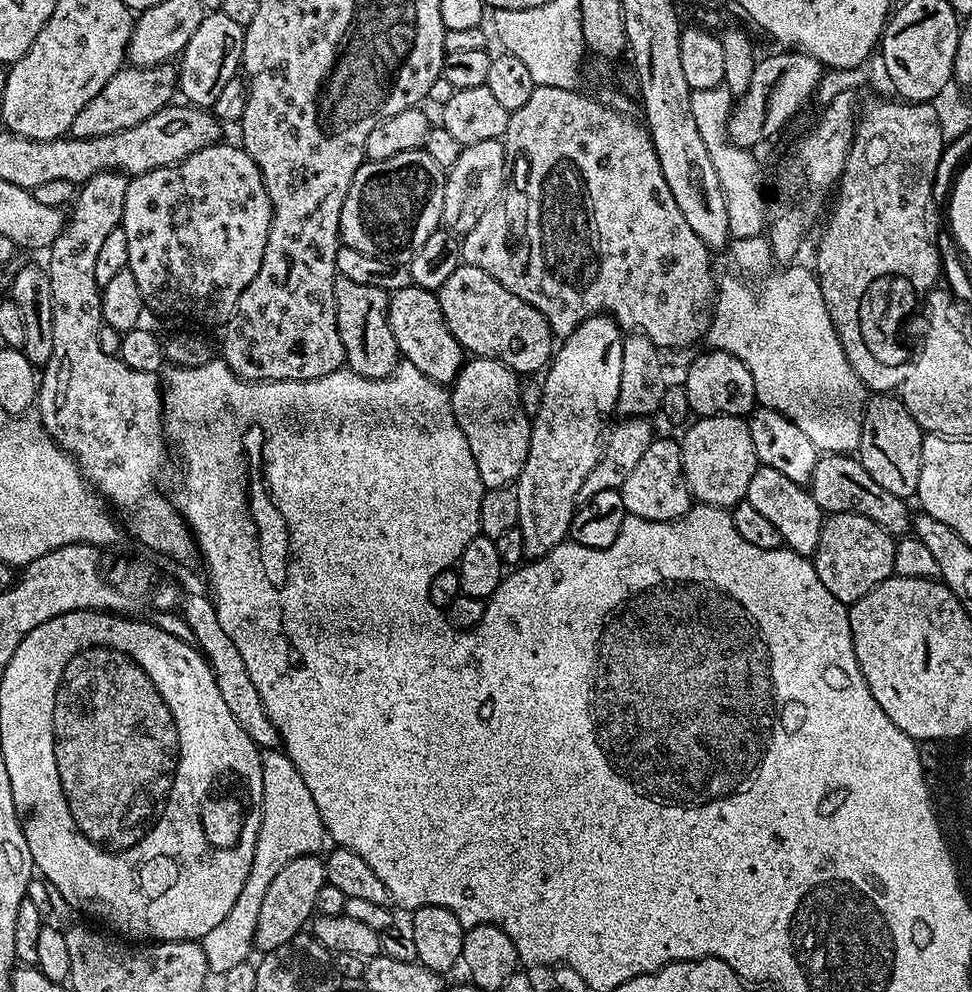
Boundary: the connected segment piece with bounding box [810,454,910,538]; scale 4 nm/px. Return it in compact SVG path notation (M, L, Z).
M821 455L814 466L810 491L814 502L818 502L818 506L826 514L834 512L862 514L862 518L878 522L878 526L882 526L882 530L886 530L894 538L903 537L909 531L909 501L898 494L890 494L890 490L882 490L882 486L878 486L878 482L874 482L870 474L866 474L866 470L855 455Z

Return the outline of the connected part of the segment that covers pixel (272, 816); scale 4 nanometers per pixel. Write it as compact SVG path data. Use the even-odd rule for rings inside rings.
M265 748L260 753L262 758L262 822L258 830L258 842L254 846L254 862L250 866L250 874L246 874L246 882L238 893L234 906L230 906L230 914L210 930L202 941L202 947L208 959L208 971L222 974L238 966L238 962L248 960L254 952L256 931L262 914L262 902L266 899L266 890L270 882L280 873L282 866L294 862L299 856L314 856L326 844L324 823L318 814L318 806L314 806L314 798L310 794L306 782L302 782L302 774L290 762L290 758L280 748Z

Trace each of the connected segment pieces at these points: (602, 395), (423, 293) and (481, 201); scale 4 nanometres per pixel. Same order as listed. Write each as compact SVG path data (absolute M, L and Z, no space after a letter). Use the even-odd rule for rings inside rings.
M601 314L586 318L569 336L559 341L543 373L542 406L538 406L538 414L531 417L530 450L526 454L526 466L522 466L522 474L514 485L518 494L518 527L522 530L525 557L544 556L554 550L554 546L569 539L572 516L578 507L576 495L598 462L606 439L608 415L616 412L618 385L622 382L624 337L625 333L611 316Z
M415 286L393 292L388 297L388 317L401 357L418 366L426 378L445 386L451 385L466 362L466 353L454 334L450 334L450 326L446 326L439 295Z
M503 139L474 142L461 147L458 162L447 169L442 198L442 224L453 234L474 230L478 218L490 210L490 206L501 199L508 176L508 152Z

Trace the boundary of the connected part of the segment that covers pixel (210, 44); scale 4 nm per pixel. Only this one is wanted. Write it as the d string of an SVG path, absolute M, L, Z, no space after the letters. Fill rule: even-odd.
M222 11L208 12L202 18L202 23L198 30L194 30L194 35L190 42L186 42L183 52L178 57L178 92L189 105L205 110L211 109L214 102L218 102L218 94L222 94L222 89L226 87L226 82L237 79L241 71L242 50L244 49L244 30L245 25L233 22L226 18Z

